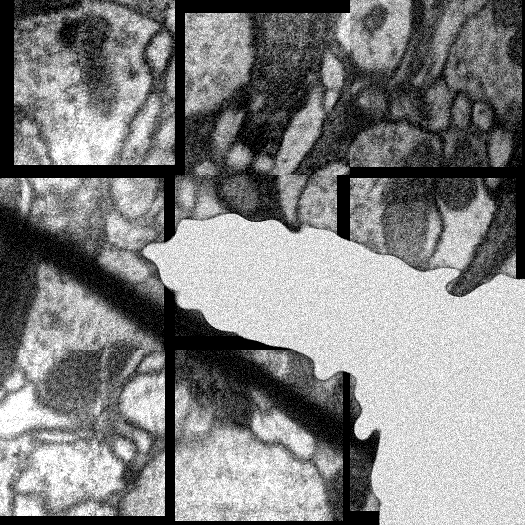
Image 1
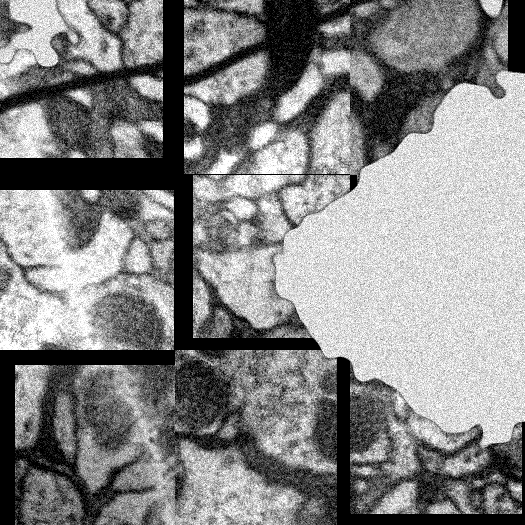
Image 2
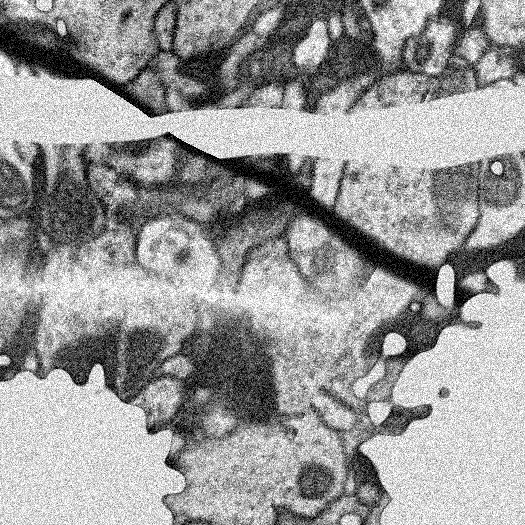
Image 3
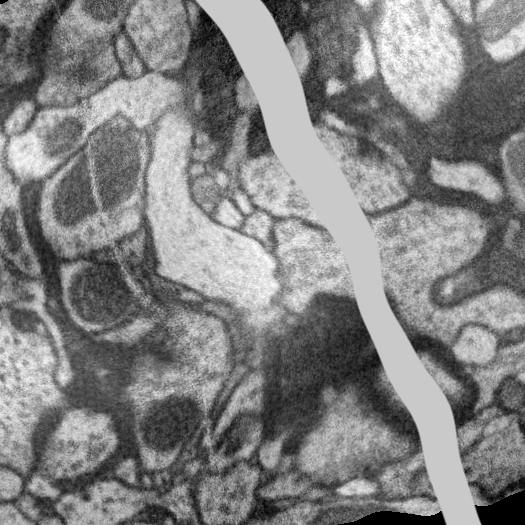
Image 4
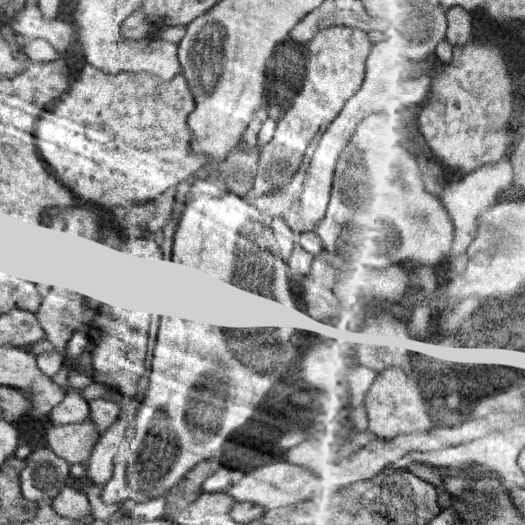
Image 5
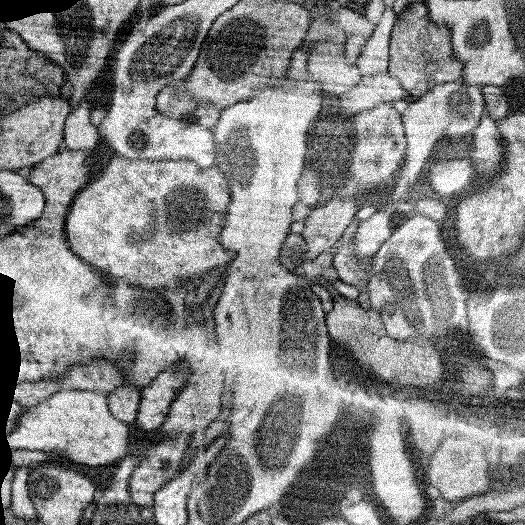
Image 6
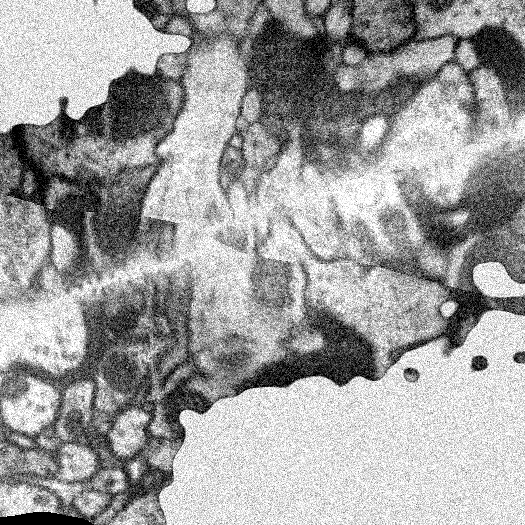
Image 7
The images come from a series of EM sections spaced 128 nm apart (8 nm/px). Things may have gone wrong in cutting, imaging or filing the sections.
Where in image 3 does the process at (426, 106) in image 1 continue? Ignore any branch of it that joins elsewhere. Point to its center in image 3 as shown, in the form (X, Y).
(473, 46)

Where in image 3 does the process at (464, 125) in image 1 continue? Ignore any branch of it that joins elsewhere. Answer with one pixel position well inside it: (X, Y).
(492, 68)

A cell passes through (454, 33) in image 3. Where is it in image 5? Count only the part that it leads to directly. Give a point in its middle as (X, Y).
(407, 32)

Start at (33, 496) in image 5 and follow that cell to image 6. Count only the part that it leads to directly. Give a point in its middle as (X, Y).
(116, 514)

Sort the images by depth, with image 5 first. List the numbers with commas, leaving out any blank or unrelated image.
5, 6, 7, 4, 2, 3, 1

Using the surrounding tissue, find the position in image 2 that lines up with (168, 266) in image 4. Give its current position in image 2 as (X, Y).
(261, 318)

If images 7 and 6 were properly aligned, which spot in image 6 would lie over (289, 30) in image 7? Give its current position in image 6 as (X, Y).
(326, 86)

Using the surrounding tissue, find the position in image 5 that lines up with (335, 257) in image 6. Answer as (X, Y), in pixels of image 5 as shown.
(290, 178)

